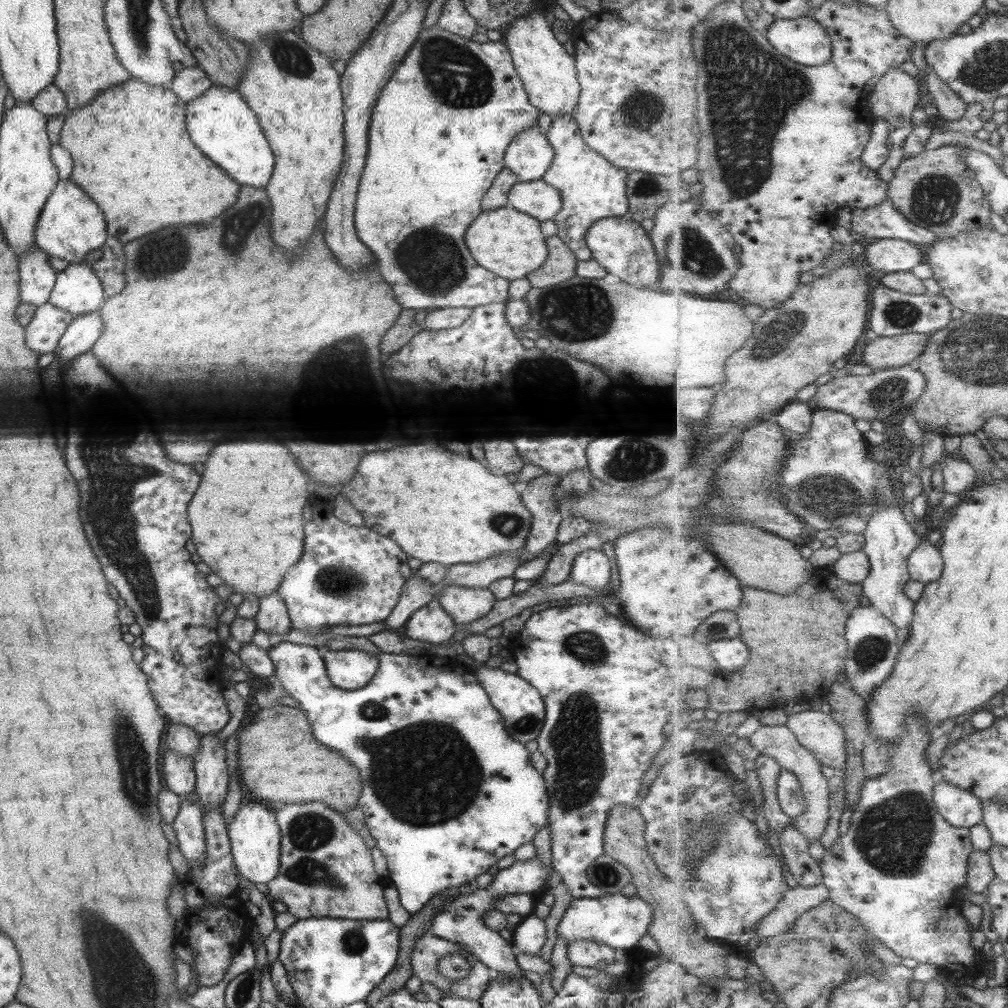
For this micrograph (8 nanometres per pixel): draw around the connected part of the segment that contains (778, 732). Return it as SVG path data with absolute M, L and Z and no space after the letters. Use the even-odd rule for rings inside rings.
M762 726L748 737L752 746L761 755L769 755L776 758L785 770L796 774L801 781L802 789L807 801L805 814L793 819L793 823L808 838L813 840L821 838L827 824L829 824L829 782L827 776L823 774L822 762L806 747L799 743L793 731L784 726Z

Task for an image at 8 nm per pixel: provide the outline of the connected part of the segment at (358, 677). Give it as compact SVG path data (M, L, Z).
M327 650L321 658L331 684L343 690L363 688L378 666L376 656L357 650Z

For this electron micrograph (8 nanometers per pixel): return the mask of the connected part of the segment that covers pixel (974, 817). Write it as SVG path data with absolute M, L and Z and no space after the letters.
M938 778L934 786L934 801L939 814L953 826L970 829L983 822L983 800L943 778Z

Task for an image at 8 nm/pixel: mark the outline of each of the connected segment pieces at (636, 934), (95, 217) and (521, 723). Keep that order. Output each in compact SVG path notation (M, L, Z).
M617 893L600 898L571 898L555 928L556 939L562 938L567 943L592 940L614 950L627 952L631 948L637 949L641 940L646 936L646 928L651 917L650 904L636 895L626 897Z
M58 180L47 195L42 209L39 211L38 219L34 226L35 245L51 257L61 258L68 263L83 263L83 257L89 250L99 249L108 238L106 222L101 209L81 190L74 182Z
M480 664L473 671L477 682L489 697L491 706L498 712L503 721L503 729L511 741L525 744L536 740L544 719L544 704L539 693L515 673L508 674L499 668L488 668Z

